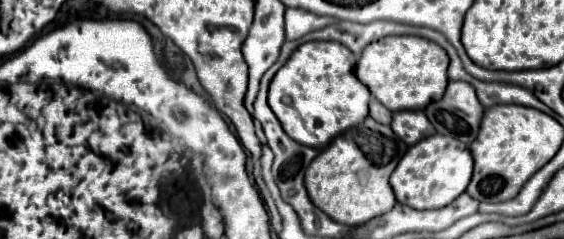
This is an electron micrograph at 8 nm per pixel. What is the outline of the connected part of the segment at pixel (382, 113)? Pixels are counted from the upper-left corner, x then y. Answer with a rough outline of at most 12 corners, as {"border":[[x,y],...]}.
{"border":[[377,100],[369,102],[369,116],[381,124],[391,112]]}

